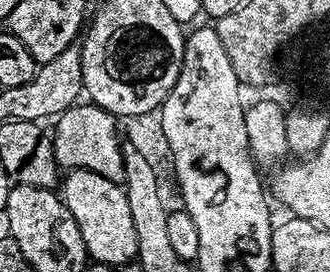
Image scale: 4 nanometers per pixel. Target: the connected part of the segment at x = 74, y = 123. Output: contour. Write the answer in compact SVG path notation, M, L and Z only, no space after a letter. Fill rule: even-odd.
M88 101L66 109L56 120L57 128L52 128L51 131L58 168L72 169L83 165L89 171L124 184L122 140L117 139L117 123L118 120L110 111L104 111L103 108Z

